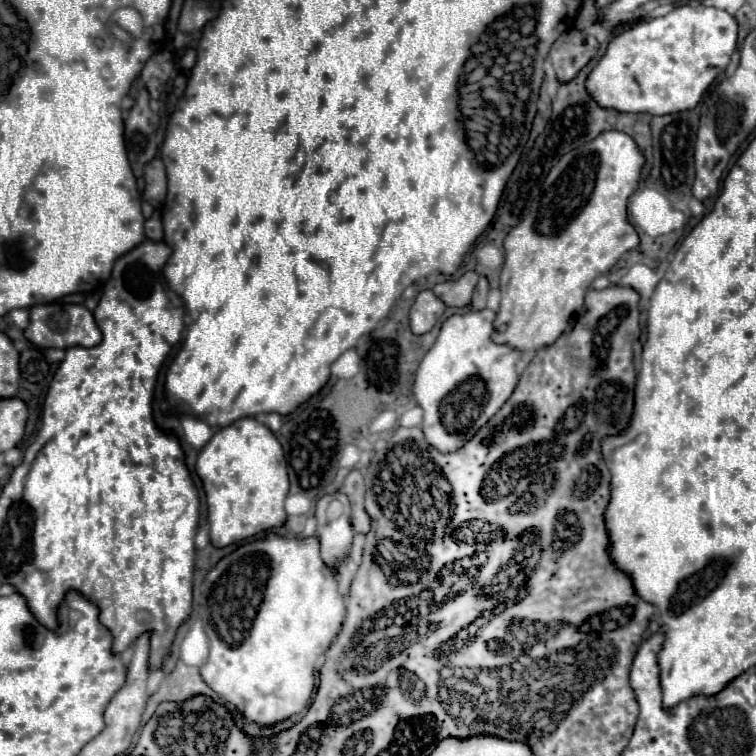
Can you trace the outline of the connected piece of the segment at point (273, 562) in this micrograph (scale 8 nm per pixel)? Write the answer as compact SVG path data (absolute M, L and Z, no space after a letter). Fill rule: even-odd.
M269 535L261 541L253 541L247 545L241 545L237 551L233 551L231 555L227 555L225 559L221 559L215 569L211 569L203 581L201 587L201 595L205 597L201 609L199 609L199 617L203 623L203 629L209 637L209 661L201 667L201 677L203 681L219 695L223 697L227 703L231 703L235 707L235 711L239 711L245 719L249 719L255 725L265 725L265 727L273 727L277 723L287 721L289 717L301 713L303 709L309 707L313 691L315 691L315 671L317 671L317 663L319 657L325 655L325 651L329 649L331 641L337 637L341 623L343 623L343 613L345 613L345 605L343 605L343 597L337 591L337 575L321 561L319 555L319 541L315 537L309 539L285 539L285 537L277 537L277 535Z

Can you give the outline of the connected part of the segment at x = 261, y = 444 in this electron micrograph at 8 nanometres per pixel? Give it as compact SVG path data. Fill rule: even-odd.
M247 417L247 419L235 421L235 423L229 425L229 427L217 429L215 435L213 435L213 439L201 449L201 453L199 453L199 457L197 457L195 473L197 473L197 477L199 477L201 483L203 483L203 491L205 491L205 495L207 495L207 507L209 507L209 524L206 522L203 526L209 527L209 539L211 539L211 543L213 543L215 547L219 547L219 549L221 549L221 547L227 547L227 545L231 545L231 543L243 541L243 539L253 537L253 535L257 535L257 533L263 533L263 531L271 531L271 529L283 527L283 525L287 523L285 499L287 499L287 495L289 495L289 477L287 477L287 463L285 463L285 457L283 457L283 447L279 445L277 437L275 437L265 425L261 425L257 419Z

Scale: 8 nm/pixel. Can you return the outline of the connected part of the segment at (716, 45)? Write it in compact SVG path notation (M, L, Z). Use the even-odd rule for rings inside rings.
M683 5L665 17L635 23L633 27L613 37L605 55L587 77L587 93L591 93L595 103L603 105L603 109L619 109L621 113L667 115L687 111L699 103L701 95L707 91L713 79L727 69L735 47L737 23L727 11L703 5Z

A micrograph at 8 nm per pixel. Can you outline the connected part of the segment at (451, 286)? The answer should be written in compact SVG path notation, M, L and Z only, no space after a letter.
M467 271L459 281L435 285L433 293L439 295L439 299L447 307L467 307L471 303L471 295L473 295L473 289L477 285L477 279L479 279L477 273Z

